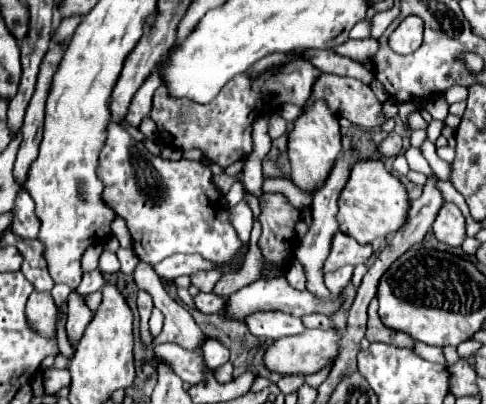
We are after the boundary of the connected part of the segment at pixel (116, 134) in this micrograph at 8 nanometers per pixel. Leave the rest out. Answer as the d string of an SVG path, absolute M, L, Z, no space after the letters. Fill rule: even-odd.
M110 122L106 128L106 144L100 150L98 156L98 178L104 182L104 200L108 206L126 220L126 226L130 230L130 236L134 240L134 252L142 262L158 264L164 258L184 252L184 254L200 254L202 258L226 266L234 262L234 256L242 252L242 246L234 228L228 220L228 206L222 194L212 184L212 172L210 168L202 166L198 160L164 160L160 156L152 156L142 142L136 142L120 124Z

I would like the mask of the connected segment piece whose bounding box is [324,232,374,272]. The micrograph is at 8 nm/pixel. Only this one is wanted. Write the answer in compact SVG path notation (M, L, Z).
M338 232L332 240L332 250L330 250L330 256L326 258L326 264L324 264L324 272L330 272L330 270L336 270L344 264L352 264L352 266L358 266L358 264L366 264L366 260L374 254L374 248L370 244L358 244L356 240L352 240L350 236Z

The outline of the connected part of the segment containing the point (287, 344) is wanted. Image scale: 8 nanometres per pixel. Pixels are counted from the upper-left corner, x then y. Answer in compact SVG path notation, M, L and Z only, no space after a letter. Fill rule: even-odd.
M330 328L330 330L306 330L302 336L272 340L264 352L264 366L270 372L282 374L282 376L298 376L298 374L306 376L306 374L318 372L322 366L326 366L330 360L334 360L334 356L338 354L340 338L342 338L342 334L336 332L334 328Z

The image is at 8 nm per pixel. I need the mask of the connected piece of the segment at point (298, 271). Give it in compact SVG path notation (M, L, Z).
M294 260L292 266L288 268L286 280L288 280L290 286L296 288L296 290L304 290L304 288L306 288L306 286L304 286L304 282L306 282L306 278L304 278L304 270L302 270L302 266L300 266L296 260Z

